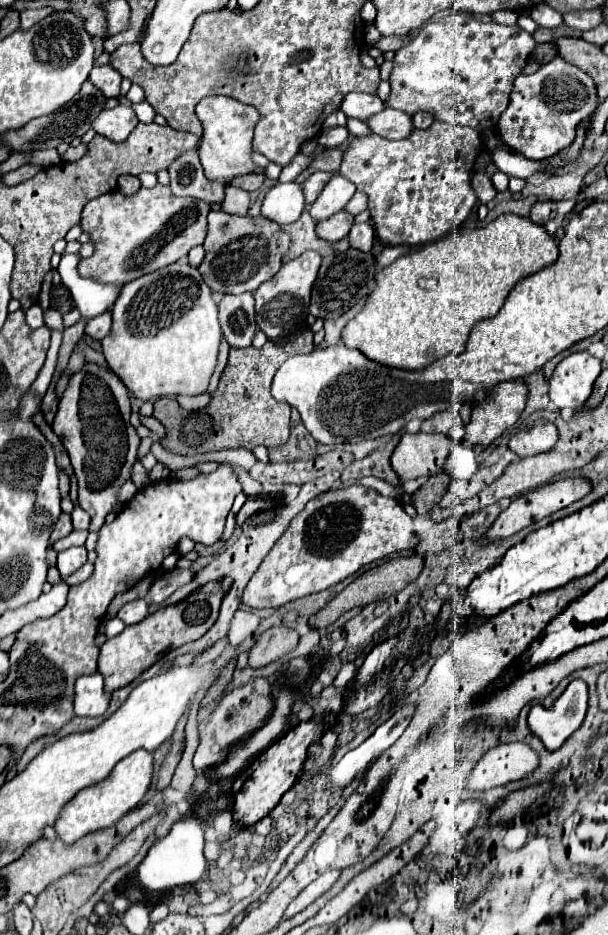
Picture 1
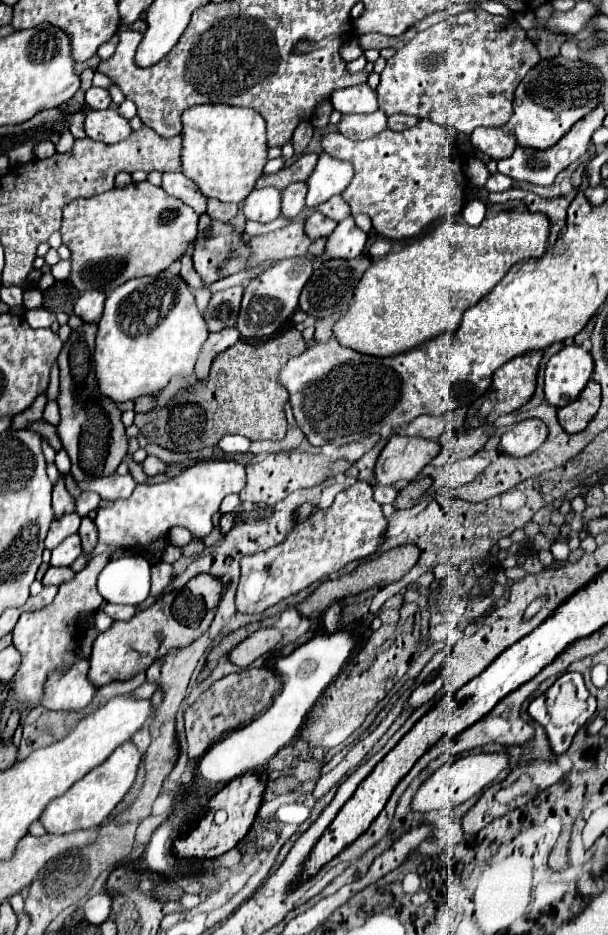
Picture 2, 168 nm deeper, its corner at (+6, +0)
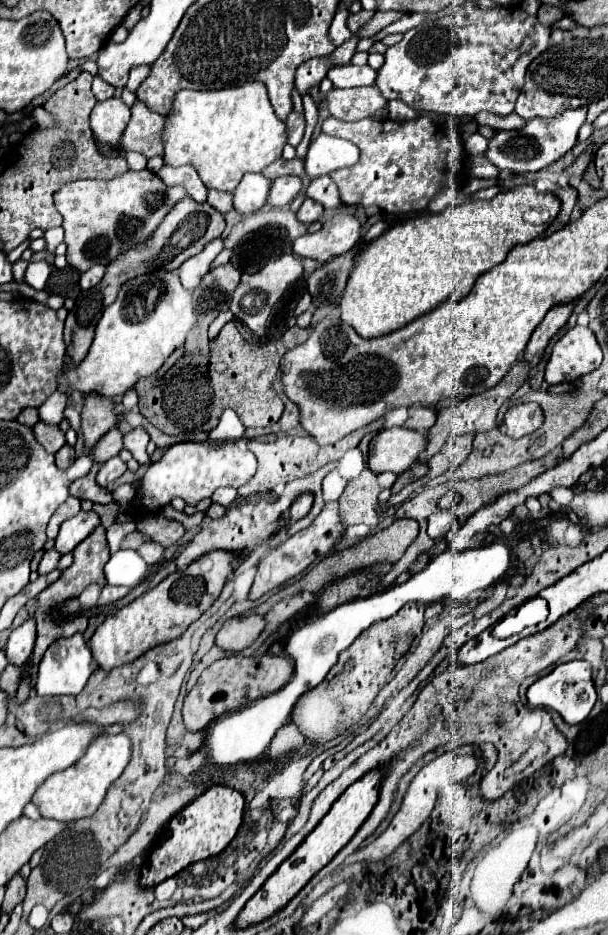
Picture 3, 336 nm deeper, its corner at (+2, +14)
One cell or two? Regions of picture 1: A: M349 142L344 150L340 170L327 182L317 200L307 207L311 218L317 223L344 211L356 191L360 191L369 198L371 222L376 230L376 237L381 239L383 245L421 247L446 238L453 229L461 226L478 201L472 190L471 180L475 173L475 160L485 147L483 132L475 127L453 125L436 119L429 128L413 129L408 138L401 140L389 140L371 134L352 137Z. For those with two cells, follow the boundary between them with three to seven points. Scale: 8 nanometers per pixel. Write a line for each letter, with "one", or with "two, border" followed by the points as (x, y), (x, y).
A: two, border (337, 173), (345, 177), (356, 190)

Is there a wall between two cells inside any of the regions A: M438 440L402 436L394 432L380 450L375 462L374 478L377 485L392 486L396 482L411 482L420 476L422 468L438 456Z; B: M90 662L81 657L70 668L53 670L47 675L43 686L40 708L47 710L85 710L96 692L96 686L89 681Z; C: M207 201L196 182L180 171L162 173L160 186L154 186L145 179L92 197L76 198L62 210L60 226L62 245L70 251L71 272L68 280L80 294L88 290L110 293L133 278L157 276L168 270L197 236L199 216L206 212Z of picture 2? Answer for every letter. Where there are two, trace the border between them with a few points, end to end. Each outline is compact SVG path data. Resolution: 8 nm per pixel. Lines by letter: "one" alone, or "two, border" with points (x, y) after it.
A: one
B: one
C: two, border (159, 187), (170, 195), (184, 201), (199, 215)

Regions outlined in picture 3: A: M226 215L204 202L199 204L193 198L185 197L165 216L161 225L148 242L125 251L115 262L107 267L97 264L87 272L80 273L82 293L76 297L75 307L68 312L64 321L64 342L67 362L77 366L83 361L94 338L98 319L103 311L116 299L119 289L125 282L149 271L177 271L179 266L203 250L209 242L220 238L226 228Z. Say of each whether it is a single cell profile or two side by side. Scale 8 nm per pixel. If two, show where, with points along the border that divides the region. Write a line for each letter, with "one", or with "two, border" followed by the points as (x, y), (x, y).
A: two, border (106, 267), (98, 284), (82, 291)

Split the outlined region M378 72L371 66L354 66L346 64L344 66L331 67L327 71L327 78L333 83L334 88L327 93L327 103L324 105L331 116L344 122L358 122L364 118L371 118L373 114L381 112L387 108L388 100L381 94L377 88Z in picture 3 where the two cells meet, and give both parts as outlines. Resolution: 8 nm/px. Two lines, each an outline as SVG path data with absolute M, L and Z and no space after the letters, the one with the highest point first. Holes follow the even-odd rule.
M346 64L344 66L331 67L327 71L327 78L337 89L360 88L363 86L376 85L378 72L371 66L354 66Z
M377 85L349 89L334 87L326 96L327 103L324 107L331 116L344 122L371 118L388 106L388 100L382 96Z

